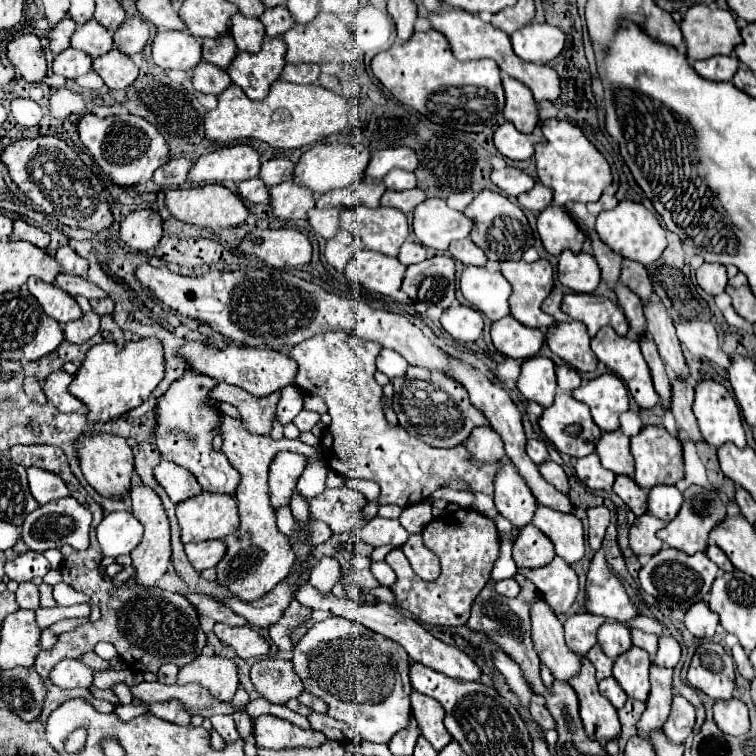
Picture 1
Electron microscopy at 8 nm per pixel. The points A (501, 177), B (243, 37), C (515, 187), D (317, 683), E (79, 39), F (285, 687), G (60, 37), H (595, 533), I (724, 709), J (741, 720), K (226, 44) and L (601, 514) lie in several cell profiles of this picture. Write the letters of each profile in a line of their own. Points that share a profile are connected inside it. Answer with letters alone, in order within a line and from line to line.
A C
B
D
E
F
G
H L
I J
K

